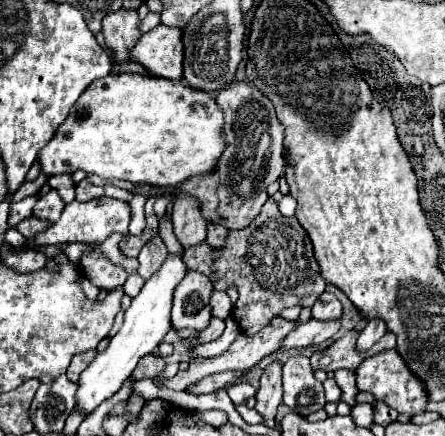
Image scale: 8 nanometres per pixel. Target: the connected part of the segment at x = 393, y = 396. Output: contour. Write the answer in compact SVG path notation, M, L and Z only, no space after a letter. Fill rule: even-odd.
M387 349L387 351L381 351L381 353L365 359L357 367L355 377L357 377L359 391L367 391L367 393L375 395L375 399L387 403L389 407L397 409L399 413L407 413L413 417L417 413L423 413L429 403L429 393L425 391L425 383L407 369L407 365L403 363L397 349Z

